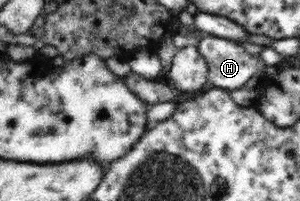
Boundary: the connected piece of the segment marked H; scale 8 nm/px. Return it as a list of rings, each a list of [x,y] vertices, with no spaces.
[[[205,33],[197,48],[208,64],[207,84],[210,88],[219,88],[229,92],[239,90],[260,70],[259,60],[248,54],[237,41],[221,39]]]

